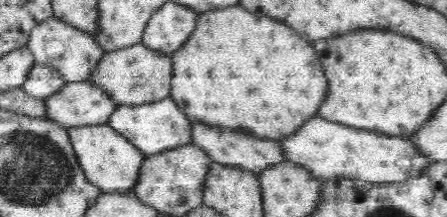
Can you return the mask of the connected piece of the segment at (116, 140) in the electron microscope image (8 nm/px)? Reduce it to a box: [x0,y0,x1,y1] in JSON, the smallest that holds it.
[68,124,146,193]

